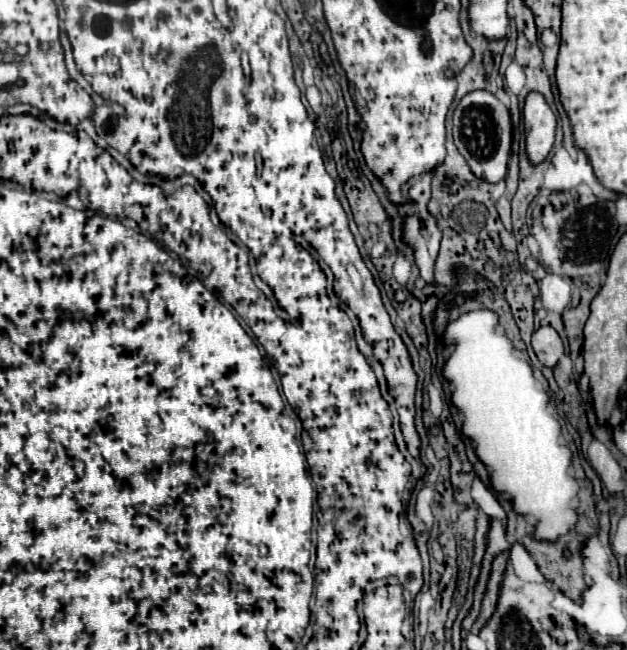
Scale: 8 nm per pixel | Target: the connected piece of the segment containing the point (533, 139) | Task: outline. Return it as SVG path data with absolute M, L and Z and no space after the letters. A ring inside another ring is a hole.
M531 91L527 95L523 121L525 121L525 141L529 159L531 163L541 163L553 147L557 117L539 91Z

